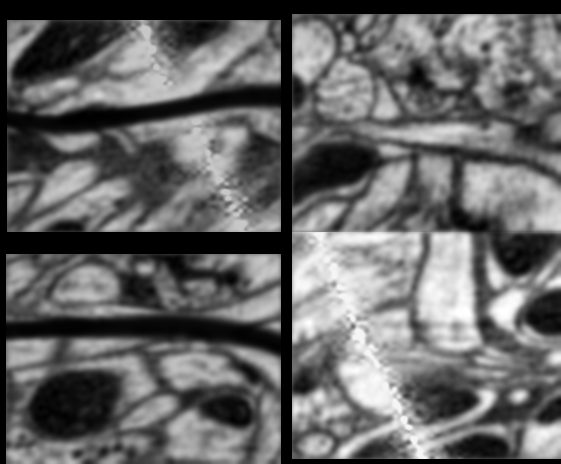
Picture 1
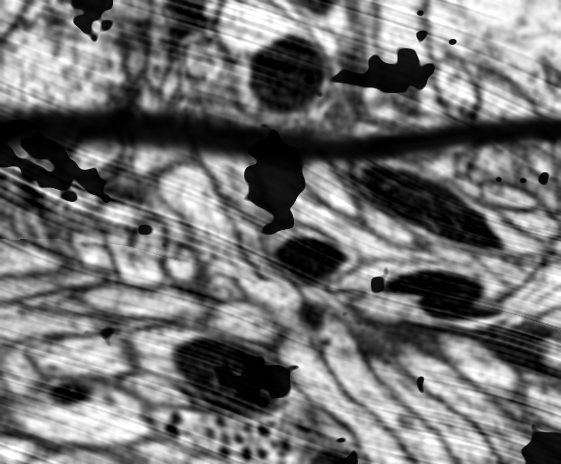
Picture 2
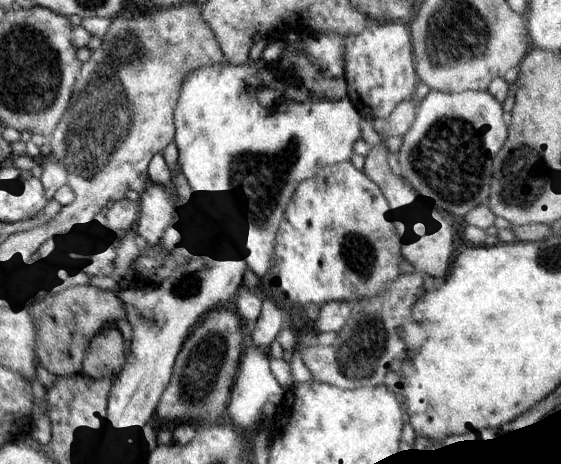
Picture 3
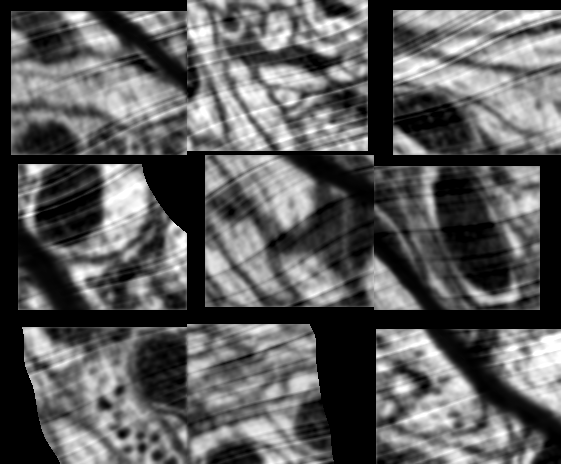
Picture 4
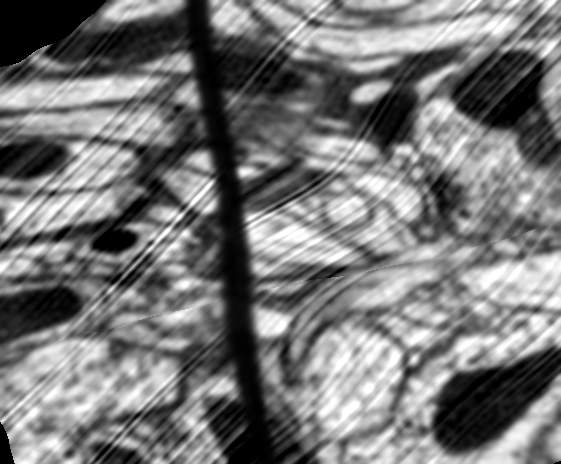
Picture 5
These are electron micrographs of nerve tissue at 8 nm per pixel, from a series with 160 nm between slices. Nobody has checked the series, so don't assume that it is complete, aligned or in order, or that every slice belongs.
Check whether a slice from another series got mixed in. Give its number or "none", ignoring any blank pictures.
3

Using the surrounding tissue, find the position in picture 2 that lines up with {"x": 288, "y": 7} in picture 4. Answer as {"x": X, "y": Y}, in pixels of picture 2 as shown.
{"x": 170, "y": 200}

